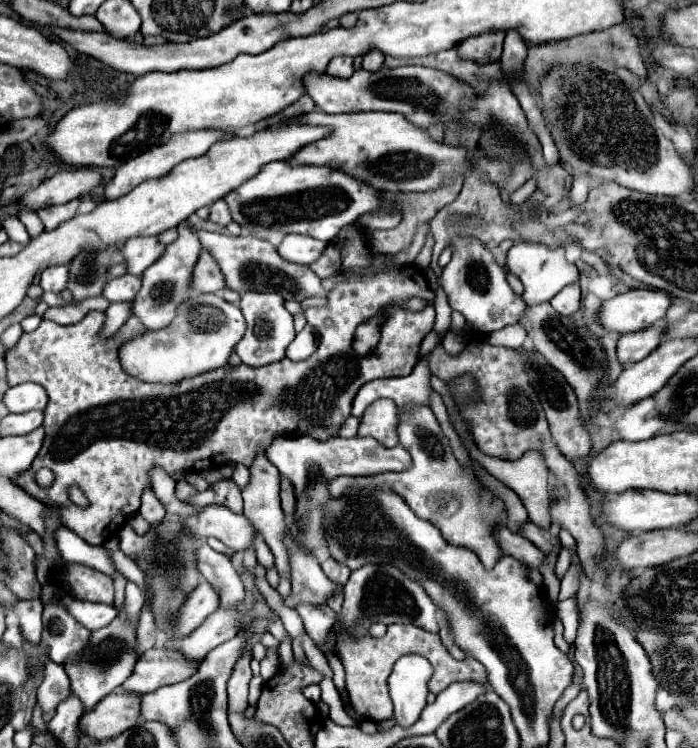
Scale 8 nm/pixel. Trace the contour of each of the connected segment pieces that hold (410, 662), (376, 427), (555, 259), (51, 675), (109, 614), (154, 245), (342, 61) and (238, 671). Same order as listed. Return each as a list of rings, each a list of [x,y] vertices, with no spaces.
[[[404,655],[396,661],[388,685],[398,725],[410,727],[418,721],[422,709],[426,707],[430,677],[432,665],[420,655]]]
[[[376,399],[360,419],[360,437],[374,437],[384,447],[398,445],[396,427],[398,425],[398,408],[390,399]]]
[[[516,243],[508,251],[506,267],[512,275],[516,275],[524,285],[524,299],[526,305],[538,305],[550,301],[558,291],[568,285],[578,283],[578,269],[564,257],[564,249],[548,249],[544,245],[530,245],[530,243]]]
[[[54,661],[44,663],[44,677],[38,687],[38,703],[44,711],[54,711],[56,705],[70,695],[70,679],[66,677],[62,665]]]
[[[62,597],[60,603],[66,607],[66,611],[86,629],[96,631],[100,627],[106,627],[114,617],[116,617],[116,609],[112,605],[104,605],[104,603],[90,603],[90,601],[76,601],[72,597]]]
[[[134,237],[126,241],[122,247],[122,255],[128,263],[128,273],[142,275],[146,267],[158,261],[158,257],[164,253],[166,245],[158,241],[158,237]]]
[[[338,55],[334,57],[330,63],[328,63],[328,69],[326,69],[328,75],[334,75],[334,77],[350,77],[354,73],[354,67],[352,67],[352,59],[348,55]]]
[[[250,651],[242,653],[242,657],[238,659],[238,663],[234,665],[234,673],[230,675],[228,681],[228,709],[230,711],[244,711],[248,701],[248,681],[252,679],[252,671],[250,671]]]

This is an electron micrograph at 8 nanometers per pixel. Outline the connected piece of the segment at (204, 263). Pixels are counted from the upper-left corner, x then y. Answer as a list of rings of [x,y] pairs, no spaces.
[[[202,251],[200,259],[194,267],[192,287],[200,293],[216,293],[226,287],[226,281],[222,277],[222,271],[218,269],[218,263],[210,257],[210,253]]]

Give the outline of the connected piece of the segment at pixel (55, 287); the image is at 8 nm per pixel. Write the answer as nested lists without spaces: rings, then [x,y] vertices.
[[[54,265],[54,267],[48,267],[42,271],[40,287],[44,291],[60,293],[66,287],[66,279],[68,279],[68,265]]]

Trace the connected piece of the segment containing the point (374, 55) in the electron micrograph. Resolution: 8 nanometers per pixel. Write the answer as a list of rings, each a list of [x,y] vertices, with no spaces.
[[[370,49],[364,57],[362,57],[362,67],[366,71],[378,71],[382,69],[382,61],[384,61],[384,55],[378,51],[378,49]]]

